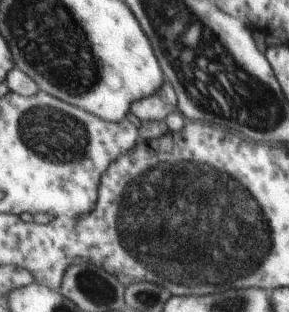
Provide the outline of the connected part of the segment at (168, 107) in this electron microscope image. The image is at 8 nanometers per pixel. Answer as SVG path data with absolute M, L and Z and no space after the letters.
M163 78L161 89L156 93L149 95L146 98L141 98L140 101L134 101L130 106L129 114L141 121L159 121L165 119L172 112L177 111L177 102L175 102L175 92L173 88L165 82Z

